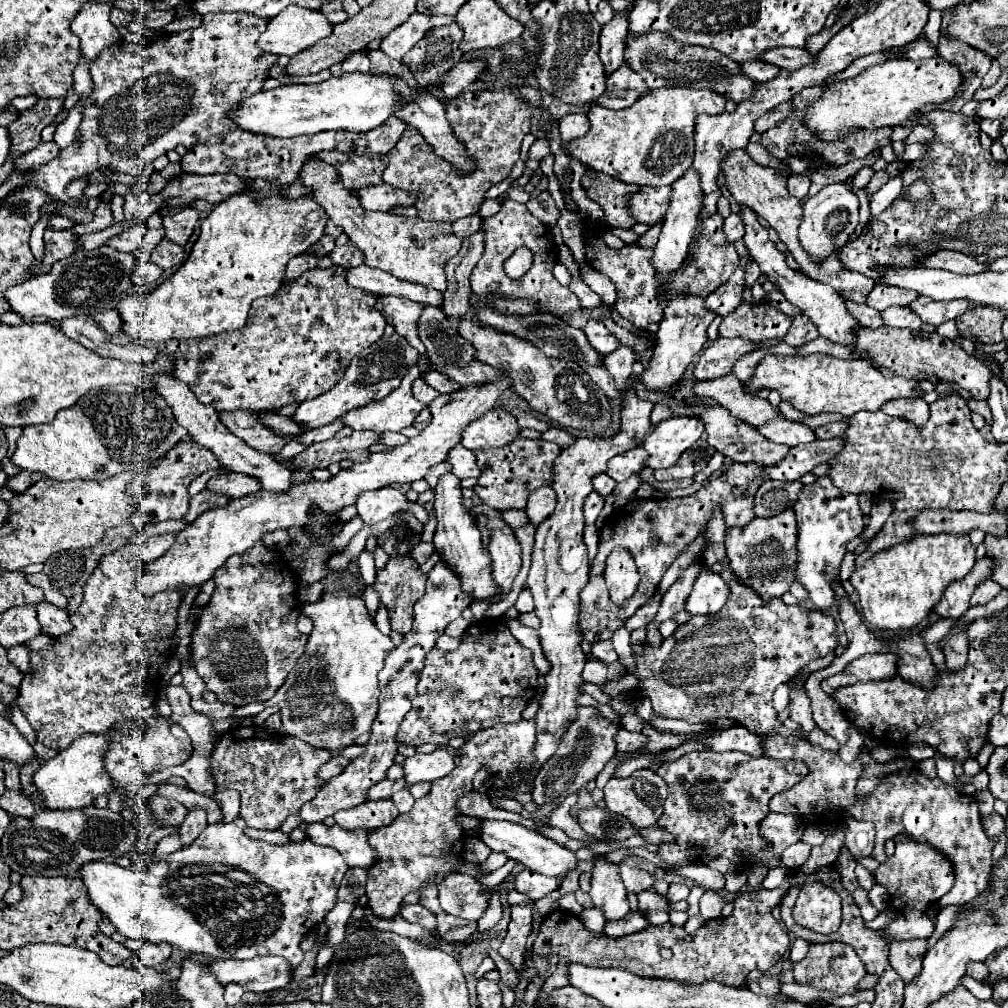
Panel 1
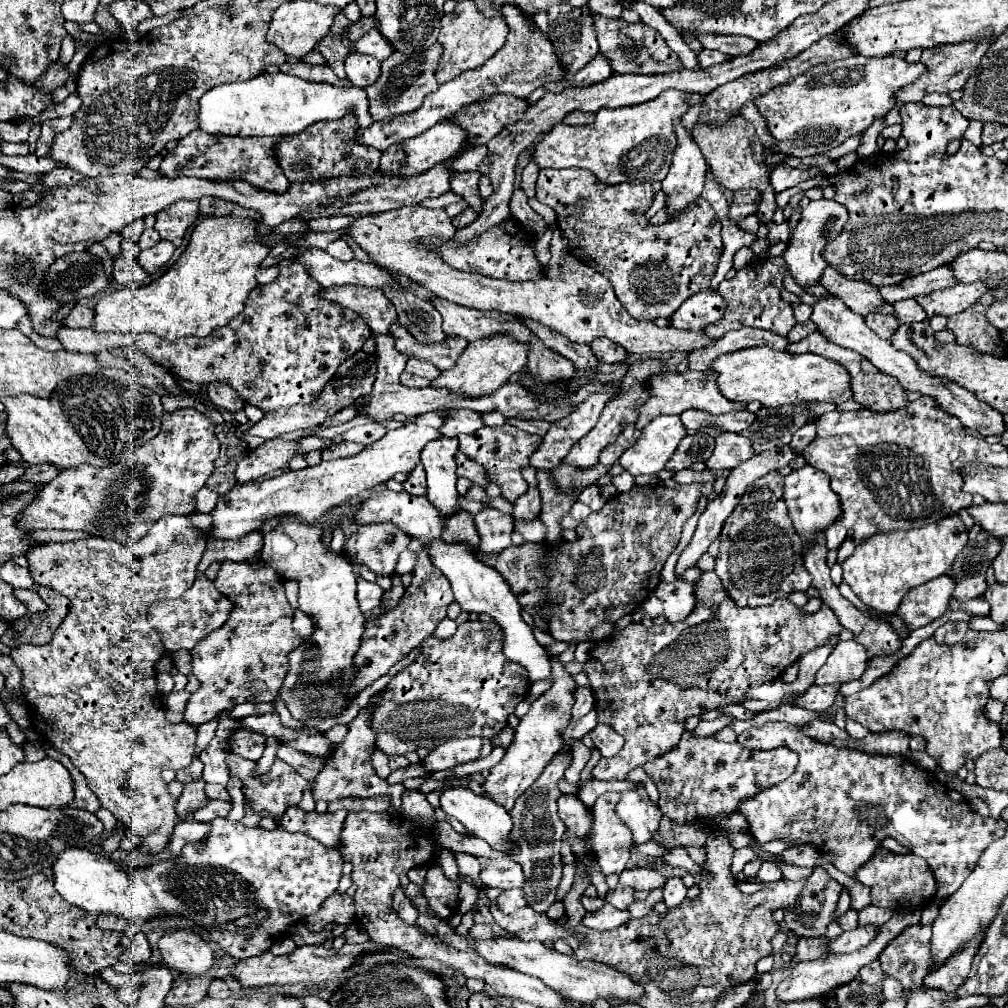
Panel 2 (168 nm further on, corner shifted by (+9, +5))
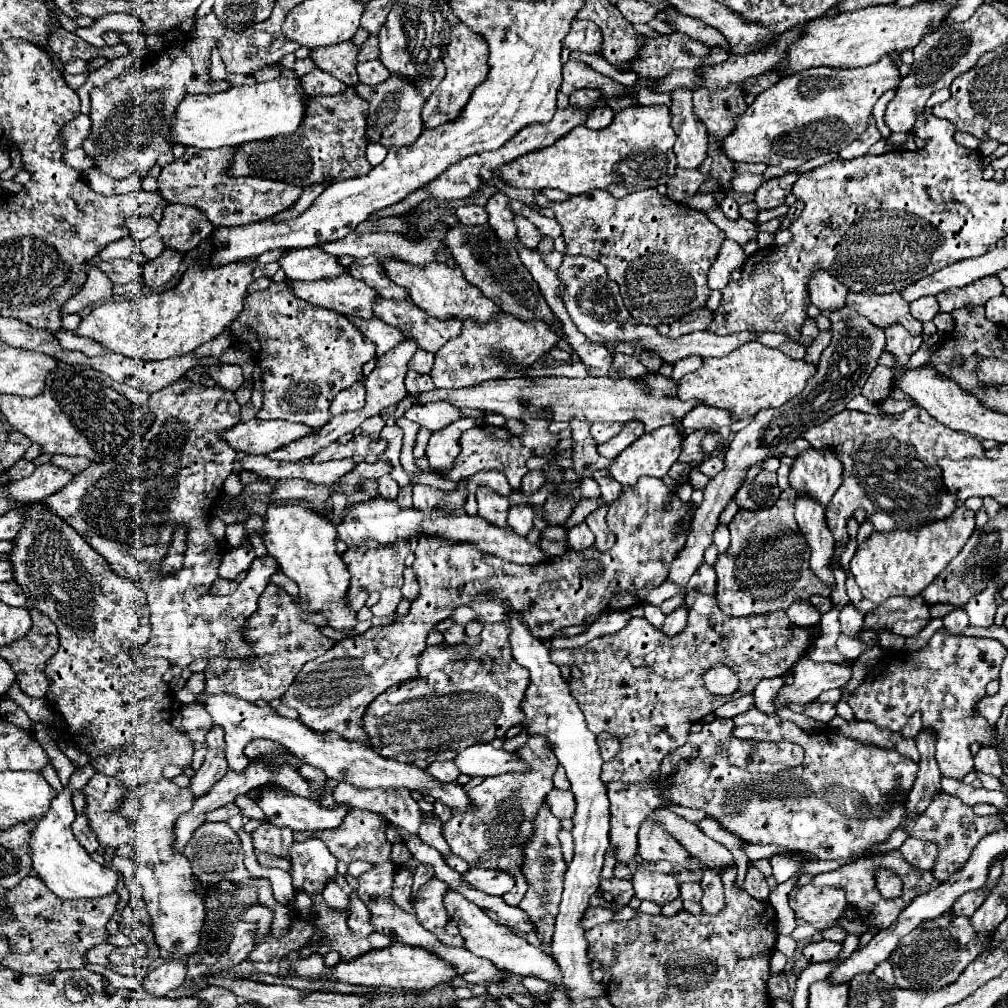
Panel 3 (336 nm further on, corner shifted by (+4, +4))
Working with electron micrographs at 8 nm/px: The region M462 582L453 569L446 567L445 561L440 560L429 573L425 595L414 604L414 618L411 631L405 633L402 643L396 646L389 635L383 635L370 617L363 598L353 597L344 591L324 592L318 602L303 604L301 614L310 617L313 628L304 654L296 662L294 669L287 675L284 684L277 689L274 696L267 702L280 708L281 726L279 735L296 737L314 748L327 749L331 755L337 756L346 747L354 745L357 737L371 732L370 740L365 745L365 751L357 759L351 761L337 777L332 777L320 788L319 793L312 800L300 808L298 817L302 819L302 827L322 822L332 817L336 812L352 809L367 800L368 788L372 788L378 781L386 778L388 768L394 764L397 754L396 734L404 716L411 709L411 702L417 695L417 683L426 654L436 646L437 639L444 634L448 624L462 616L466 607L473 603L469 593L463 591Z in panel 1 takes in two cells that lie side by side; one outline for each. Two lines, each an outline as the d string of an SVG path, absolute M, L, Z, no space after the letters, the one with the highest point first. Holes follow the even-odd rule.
M444 560L438 561L427 573L425 595L413 607L411 631L403 635L404 641L388 654L384 667L377 673L380 686L379 706L365 751L357 759L352 760L344 772L329 779L323 788L320 788L316 797L300 808L298 817L302 819L302 827L322 822L336 812L352 809L364 803L367 800L368 788L386 778L388 768L394 764L394 757L397 754L396 734L399 725L410 711L412 699L417 695L417 683L422 674L426 654L436 646L437 639L444 634L446 626L462 616L464 609L473 603L469 593L463 591L461 586L459 576L453 572L453 569L446 567Z
M344 591L323 594L318 602L303 604L301 614L313 621L304 654L267 703L280 708L279 735L296 737L337 756L357 737L371 732L379 706L377 673L396 645L376 627L363 598Z

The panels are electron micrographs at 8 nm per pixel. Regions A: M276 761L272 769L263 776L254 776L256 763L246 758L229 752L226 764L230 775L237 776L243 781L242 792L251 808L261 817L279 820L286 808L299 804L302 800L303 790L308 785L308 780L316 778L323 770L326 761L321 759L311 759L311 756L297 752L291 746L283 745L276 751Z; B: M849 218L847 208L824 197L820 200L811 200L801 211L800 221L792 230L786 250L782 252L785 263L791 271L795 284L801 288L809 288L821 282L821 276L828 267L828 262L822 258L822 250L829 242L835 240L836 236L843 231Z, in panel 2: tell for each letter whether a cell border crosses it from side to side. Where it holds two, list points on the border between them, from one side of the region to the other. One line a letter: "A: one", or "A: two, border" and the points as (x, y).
A: two, border (277, 759), (284, 761), (307, 780)
B: one

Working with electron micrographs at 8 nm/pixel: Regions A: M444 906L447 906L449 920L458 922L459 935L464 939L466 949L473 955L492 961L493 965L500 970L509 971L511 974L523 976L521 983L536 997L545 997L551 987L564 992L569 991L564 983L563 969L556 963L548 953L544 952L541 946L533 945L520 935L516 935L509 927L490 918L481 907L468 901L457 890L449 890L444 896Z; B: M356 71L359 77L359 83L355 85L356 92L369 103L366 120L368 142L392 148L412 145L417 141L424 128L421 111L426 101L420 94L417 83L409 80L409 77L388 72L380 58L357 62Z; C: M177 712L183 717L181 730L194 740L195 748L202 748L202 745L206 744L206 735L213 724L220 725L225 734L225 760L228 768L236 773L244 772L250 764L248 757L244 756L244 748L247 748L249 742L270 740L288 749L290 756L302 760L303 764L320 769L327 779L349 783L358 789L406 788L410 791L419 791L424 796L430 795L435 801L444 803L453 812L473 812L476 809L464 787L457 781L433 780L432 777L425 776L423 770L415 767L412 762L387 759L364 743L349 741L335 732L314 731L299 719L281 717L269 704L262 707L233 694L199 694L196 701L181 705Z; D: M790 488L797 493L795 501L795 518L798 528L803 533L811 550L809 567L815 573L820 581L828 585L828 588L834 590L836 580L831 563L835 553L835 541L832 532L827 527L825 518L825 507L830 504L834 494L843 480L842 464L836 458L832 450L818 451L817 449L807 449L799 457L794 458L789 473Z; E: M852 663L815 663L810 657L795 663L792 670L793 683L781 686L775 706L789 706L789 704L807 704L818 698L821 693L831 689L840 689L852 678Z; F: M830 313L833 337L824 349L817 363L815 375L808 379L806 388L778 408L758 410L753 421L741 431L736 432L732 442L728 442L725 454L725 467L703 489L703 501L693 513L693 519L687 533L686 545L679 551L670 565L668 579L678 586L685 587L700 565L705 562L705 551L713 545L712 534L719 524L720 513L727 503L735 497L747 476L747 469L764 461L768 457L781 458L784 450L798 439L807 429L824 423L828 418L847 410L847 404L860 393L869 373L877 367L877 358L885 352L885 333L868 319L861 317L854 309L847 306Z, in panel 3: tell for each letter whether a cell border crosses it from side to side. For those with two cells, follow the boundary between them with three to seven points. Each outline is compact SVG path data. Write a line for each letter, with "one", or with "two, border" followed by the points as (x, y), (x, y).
A: two, border (523, 977), (534, 976), (545, 980), (551, 986)
B: two, border (390, 73), (384, 80), (376, 84), (359, 82)
C: two, border (198, 699), (206, 706), (206, 710), (213, 723)
D: two, border (797, 497), (809, 496), (824, 508)
E: one
F: one

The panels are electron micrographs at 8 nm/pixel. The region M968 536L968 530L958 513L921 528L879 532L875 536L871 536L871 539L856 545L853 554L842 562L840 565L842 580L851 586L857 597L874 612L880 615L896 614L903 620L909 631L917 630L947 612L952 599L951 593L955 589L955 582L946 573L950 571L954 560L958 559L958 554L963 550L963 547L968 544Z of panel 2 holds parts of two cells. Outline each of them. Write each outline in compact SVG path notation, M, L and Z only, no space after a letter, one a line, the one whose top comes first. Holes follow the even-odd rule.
M958 513L921 528L879 532L856 545L853 554L842 562L842 580L874 612L895 615L909 591L950 571L954 560L968 544L968 536Z
M939 575L903 596L895 614L903 620L909 631L917 630L947 612L954 589L954 579Z

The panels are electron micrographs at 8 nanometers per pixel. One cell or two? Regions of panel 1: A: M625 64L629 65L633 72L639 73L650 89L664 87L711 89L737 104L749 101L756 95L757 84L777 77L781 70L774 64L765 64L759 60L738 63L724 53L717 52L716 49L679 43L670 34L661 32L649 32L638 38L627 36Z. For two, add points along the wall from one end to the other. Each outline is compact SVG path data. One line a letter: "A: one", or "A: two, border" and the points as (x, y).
A: two, border (741, 63), (741, 70), (756, 84)

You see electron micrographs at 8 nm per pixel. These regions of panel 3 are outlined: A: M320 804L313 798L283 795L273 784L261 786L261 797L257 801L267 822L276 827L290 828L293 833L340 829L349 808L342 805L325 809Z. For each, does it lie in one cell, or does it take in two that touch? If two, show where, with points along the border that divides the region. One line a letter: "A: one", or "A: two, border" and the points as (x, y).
A: one

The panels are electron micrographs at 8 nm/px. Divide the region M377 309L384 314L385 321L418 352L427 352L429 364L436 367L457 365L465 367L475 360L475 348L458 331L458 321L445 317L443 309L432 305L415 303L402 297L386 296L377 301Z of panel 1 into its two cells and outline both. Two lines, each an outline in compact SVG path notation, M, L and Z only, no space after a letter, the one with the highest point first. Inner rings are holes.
M386 296L377 301L377 309L384 314L385 321L394 326L394 330L418 352L425 350L425 345L419 337L420 314L424 304L415 303L402 297Z
M424 306L418 324L419 337L431 366L465 367L475 360L475 348L460 335L458 321L445 317L441 307Z

